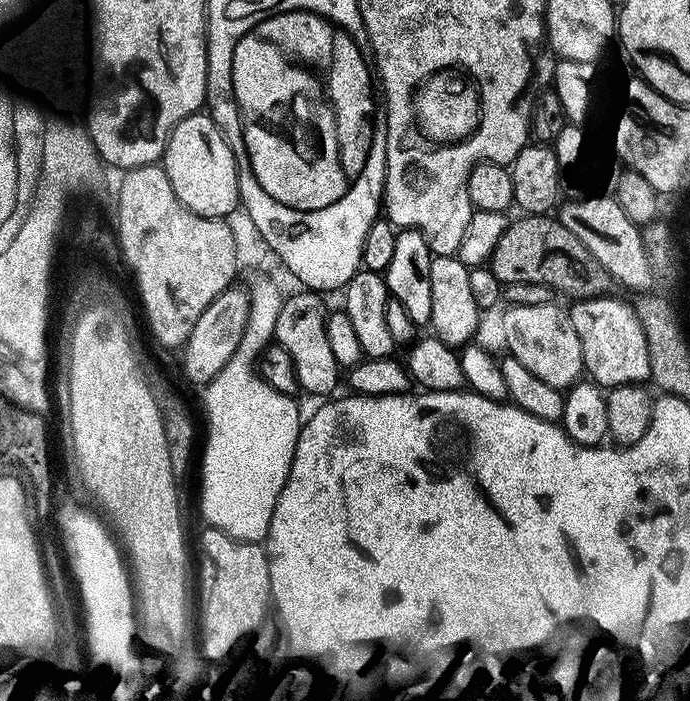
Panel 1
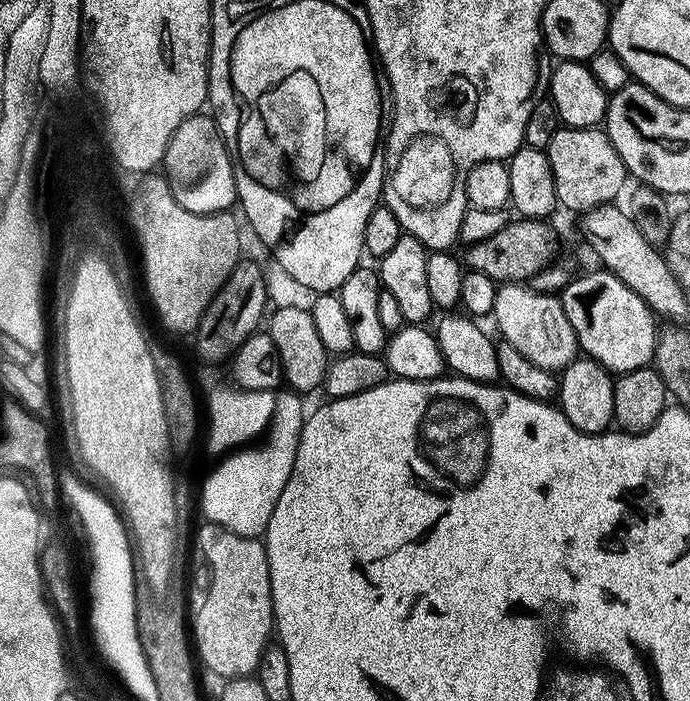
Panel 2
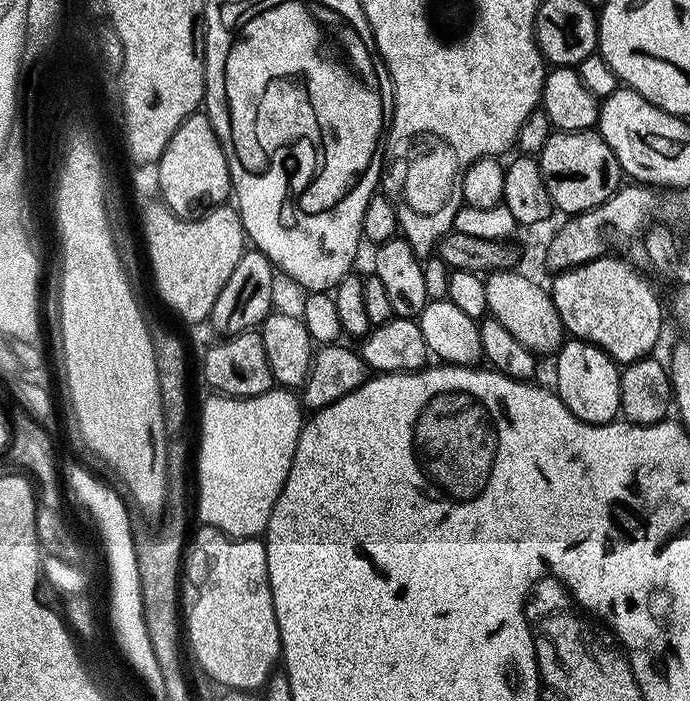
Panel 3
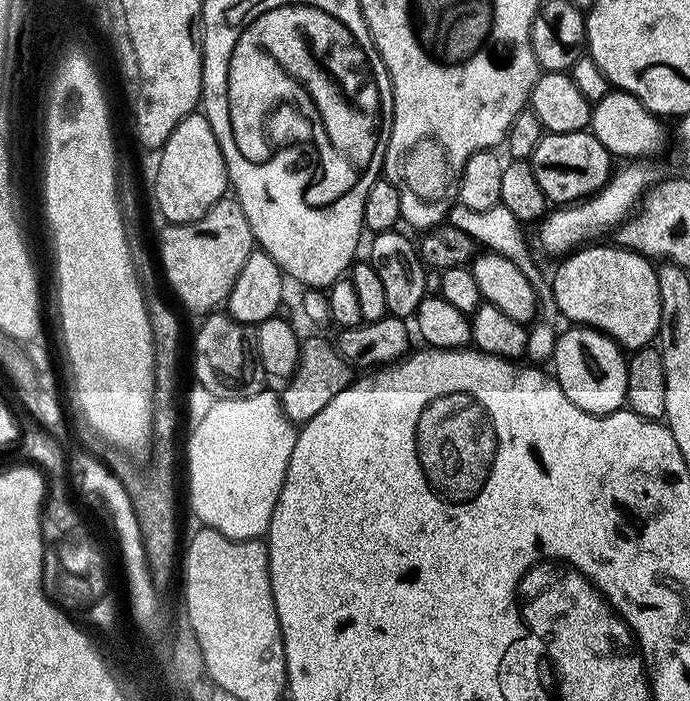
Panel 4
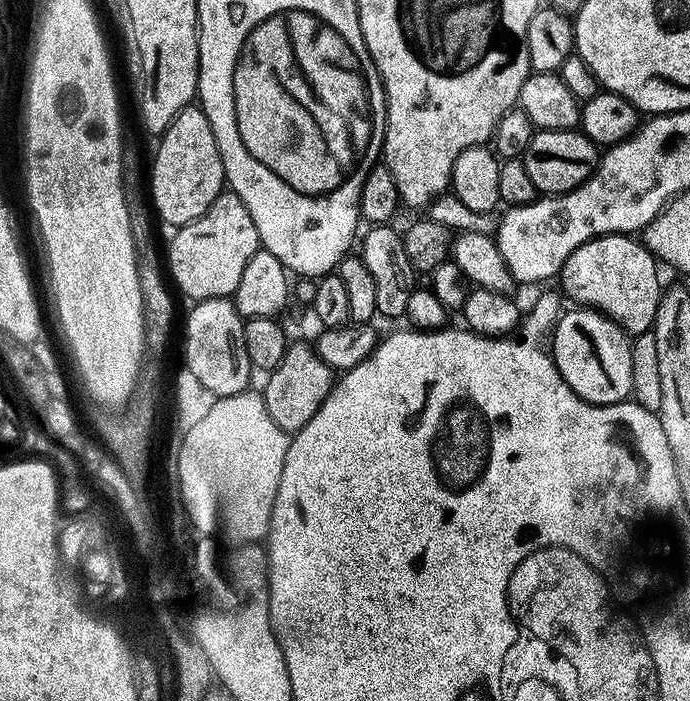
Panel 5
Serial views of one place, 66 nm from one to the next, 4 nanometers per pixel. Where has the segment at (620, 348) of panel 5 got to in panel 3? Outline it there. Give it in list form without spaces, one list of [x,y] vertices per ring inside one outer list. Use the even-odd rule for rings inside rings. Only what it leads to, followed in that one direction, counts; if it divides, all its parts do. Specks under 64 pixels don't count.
[[[565,339],[554,356],[554,391],[575,416],[587,424],[610,424],[620,410],[620,373],[615,360],[586,340]]]

